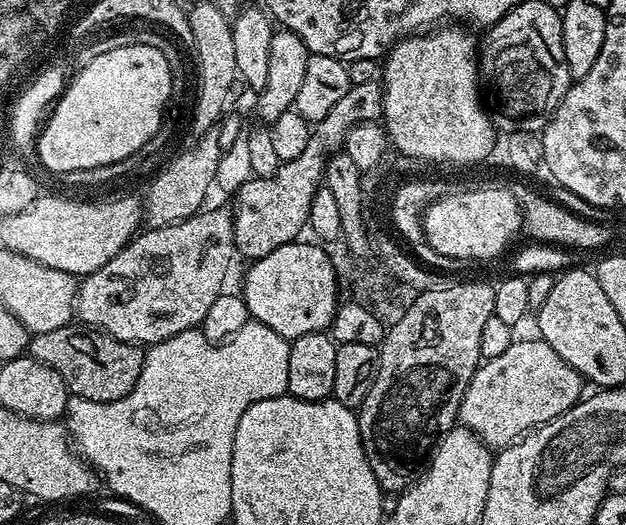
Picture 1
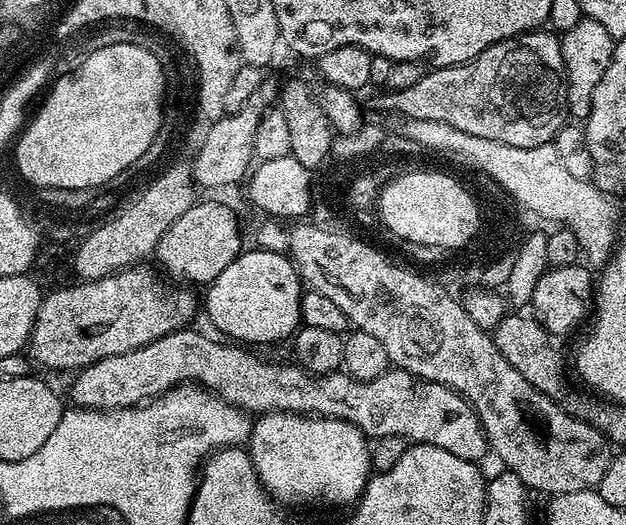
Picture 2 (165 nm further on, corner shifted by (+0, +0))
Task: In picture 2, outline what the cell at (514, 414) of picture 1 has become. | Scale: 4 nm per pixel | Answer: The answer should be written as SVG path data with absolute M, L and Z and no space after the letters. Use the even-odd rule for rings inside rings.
M181 330L179 332L171 332L162 338L158 338L154 342L150 342L146 346L142 346L138 350L130 350L126 354L118 354L114 358L102 358L98 362L94 362L88 368L79 369L76 381L72 384L72 401L73 405L81 408L98 408L107 410L109 408L134 408L145 402L151 401L153 398L159 397L170 389L175 388L177 384L193 383L201 388L208 389L209 392L215 392L217 396L221 396L227 404L233 404L234 407L239 408L240 411L249 414L263 414L265 412L298 412L310 416L329 416L335 420L345 420L354 426L358 426L358 430L362 430L365 436L375 438L375 436L401 436L402 439L408 440L404 442L411 442L412 444L429 444L430 446L438 446L442 450L450 450L450 454L455 454L458 458L463 460L470 460L473 462L480 462L484 455L489 455L490 449L488 441L484 439L484 428L480 424L480 420L476 417L476 412L472 409L472 405L468 403L466 397L455 392L453 388L443 388L441 384L429 384L427 380L421 380L415 376L411 376L409 372L404 372L401 368L393 367L387 372L383 372L378 378L373 380L355 380L354 377L349 376L347 372L341 370L339 372L331 372L325 376L311 376L310 373L304 371L303 368L297 366L295 363L289 364L271 364L268 360L259 360L255 356L255 351L249 350L244 346L237 346L232 342L221 342L219 339L211 340L208 336L203 336L200 332L192 332L193 330Z

